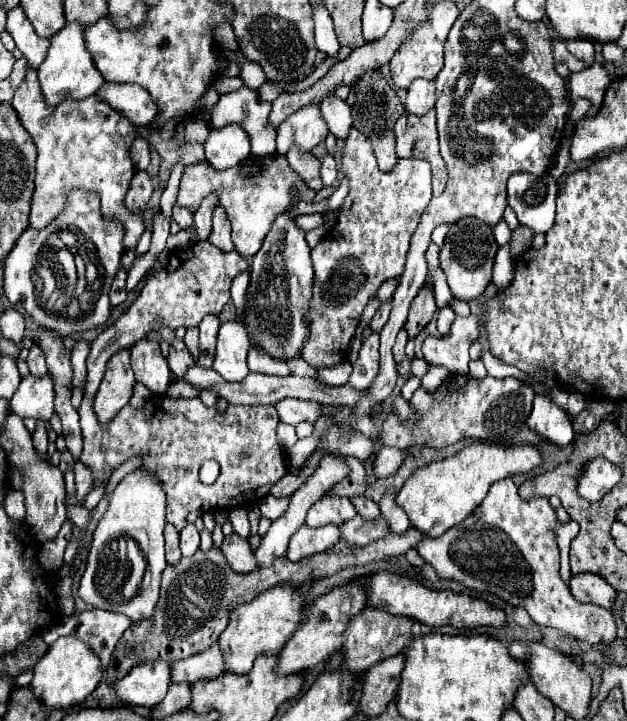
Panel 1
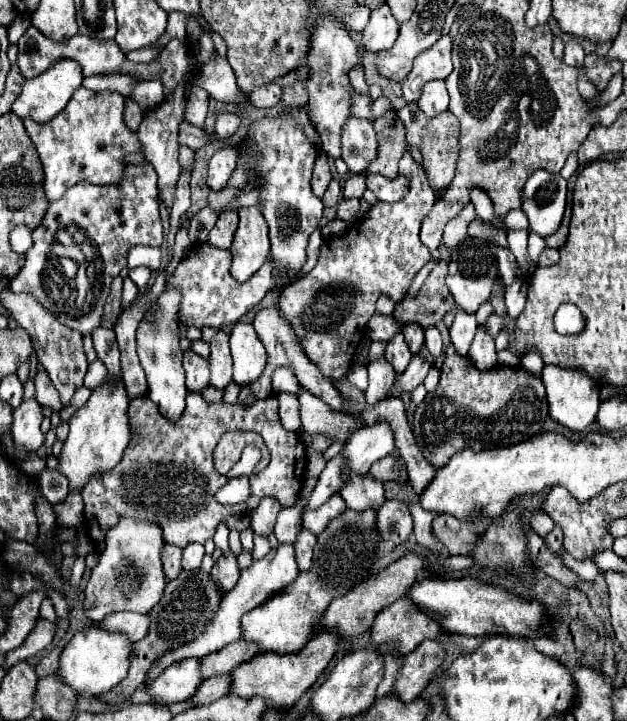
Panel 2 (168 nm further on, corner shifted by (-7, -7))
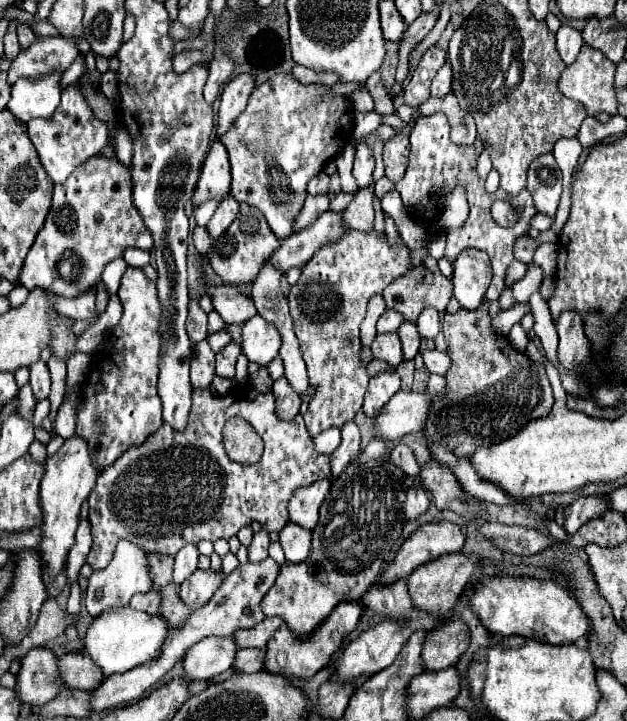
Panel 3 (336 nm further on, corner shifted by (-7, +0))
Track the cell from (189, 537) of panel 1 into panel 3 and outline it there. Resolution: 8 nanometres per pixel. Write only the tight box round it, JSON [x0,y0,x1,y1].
[173,544,199,584]

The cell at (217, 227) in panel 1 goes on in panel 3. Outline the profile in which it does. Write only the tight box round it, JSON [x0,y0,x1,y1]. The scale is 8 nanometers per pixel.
[207,196,239,240]

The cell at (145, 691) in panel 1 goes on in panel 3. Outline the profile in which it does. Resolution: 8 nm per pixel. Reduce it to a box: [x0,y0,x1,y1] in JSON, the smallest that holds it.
[181,636,237,680]

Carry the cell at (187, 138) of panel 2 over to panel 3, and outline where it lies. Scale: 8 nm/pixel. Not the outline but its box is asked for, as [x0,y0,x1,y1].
[219,74,351,240]

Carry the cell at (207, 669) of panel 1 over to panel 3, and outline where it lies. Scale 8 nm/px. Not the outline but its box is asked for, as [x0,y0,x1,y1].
[233,618,283,648]

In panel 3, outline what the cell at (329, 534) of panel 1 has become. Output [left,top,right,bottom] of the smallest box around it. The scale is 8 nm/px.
[279,522,311,564]

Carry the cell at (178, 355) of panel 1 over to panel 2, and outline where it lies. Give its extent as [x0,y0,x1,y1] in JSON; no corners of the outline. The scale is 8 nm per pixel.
[183,351,209,391]

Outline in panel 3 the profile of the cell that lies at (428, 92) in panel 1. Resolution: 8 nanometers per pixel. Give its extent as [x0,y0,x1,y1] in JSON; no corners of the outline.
[431,62,451,98]

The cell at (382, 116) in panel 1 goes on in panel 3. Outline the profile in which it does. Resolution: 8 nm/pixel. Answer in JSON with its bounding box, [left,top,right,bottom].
[383,134,410,180]

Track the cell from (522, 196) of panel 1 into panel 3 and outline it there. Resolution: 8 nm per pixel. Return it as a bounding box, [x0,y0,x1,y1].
[527,154,563,218]

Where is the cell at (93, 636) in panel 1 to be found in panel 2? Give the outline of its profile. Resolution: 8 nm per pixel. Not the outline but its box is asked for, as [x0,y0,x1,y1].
[99,611,149,641]

